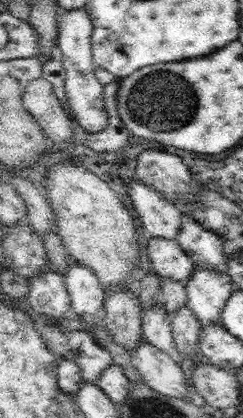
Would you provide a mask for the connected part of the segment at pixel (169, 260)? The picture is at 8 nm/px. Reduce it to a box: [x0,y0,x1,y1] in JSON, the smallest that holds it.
[148,237,194,282]

